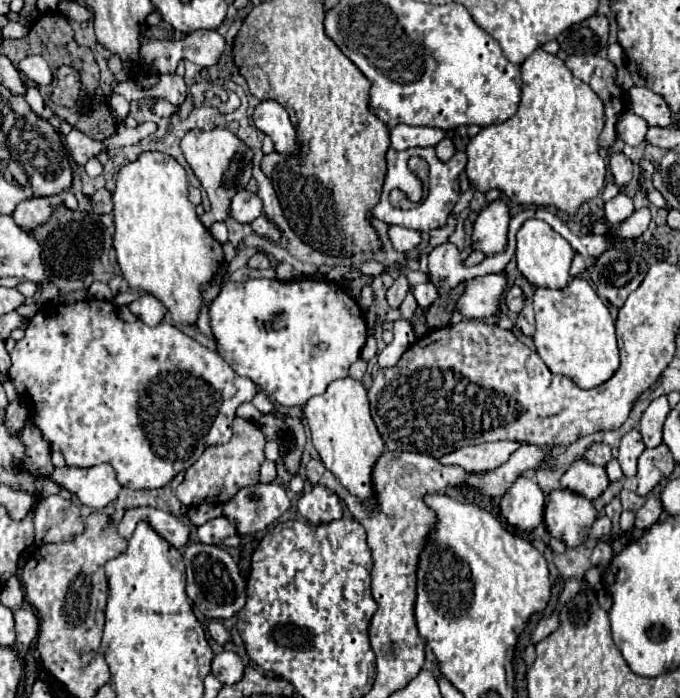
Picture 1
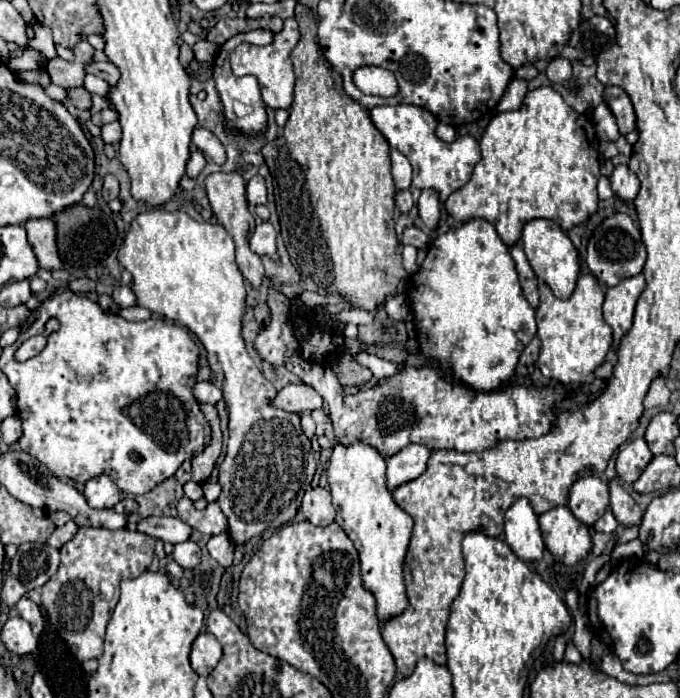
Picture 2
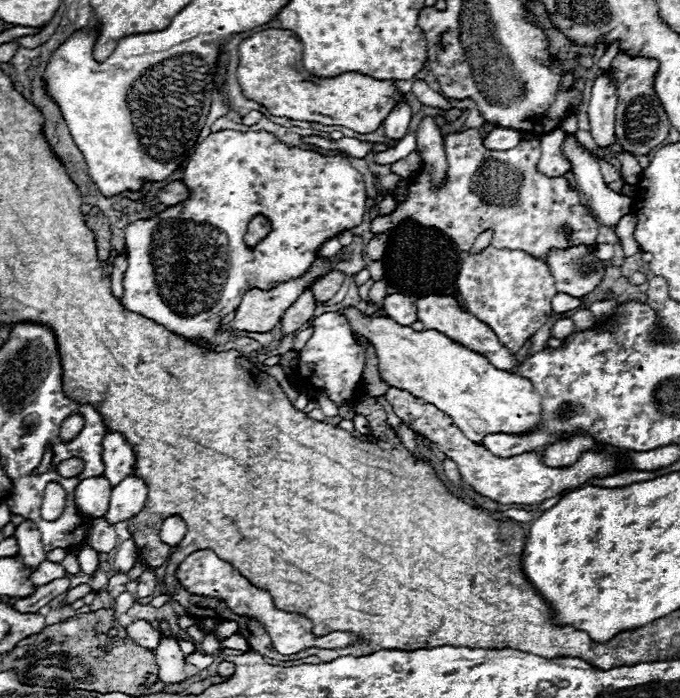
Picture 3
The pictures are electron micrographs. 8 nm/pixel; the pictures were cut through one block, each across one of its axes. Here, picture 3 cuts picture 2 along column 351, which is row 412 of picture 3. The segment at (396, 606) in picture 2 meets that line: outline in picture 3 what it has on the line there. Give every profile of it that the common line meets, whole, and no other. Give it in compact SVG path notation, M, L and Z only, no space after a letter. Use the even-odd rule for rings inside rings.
M346 308L342 316L348 320L354 334L364 336L374 346L380 378L390 388L406 390L434 404L452 418L468 440L482 442L486 434L522 434L538 426L540 396L530 380L494 368L484 356L460 346L438 330L416 332L410 326L400 326L388 316L366 316L356 308Z

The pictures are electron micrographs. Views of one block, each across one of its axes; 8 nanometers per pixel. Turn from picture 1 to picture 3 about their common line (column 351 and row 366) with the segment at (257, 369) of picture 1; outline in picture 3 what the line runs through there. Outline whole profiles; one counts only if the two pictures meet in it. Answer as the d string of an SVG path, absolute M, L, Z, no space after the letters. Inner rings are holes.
M336 312L322 314L312 320L312 336L306 346L298 352L298 376L310 384L312 388L320 388L328 394L328 398L340 408L346 402L354 400L362 386L362 374L366 364L366 352L352 338L350 326L344 316Z

